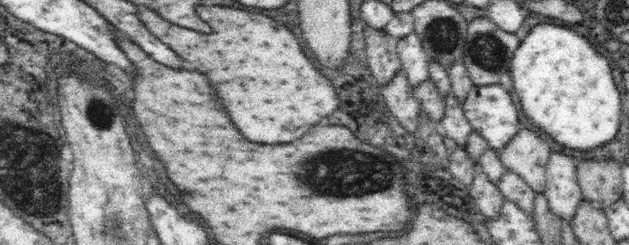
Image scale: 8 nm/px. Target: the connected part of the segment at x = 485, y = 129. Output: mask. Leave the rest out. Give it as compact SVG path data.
M488 84L488 86L474 85L462 103L466 118L472 125L473 132L477 132L496 151L501 151L506 144L518 134L520 118L518 108L514 105L510 93L501 84Z

